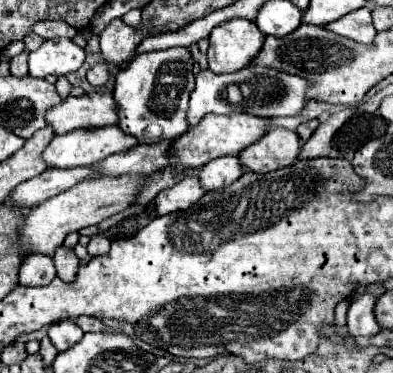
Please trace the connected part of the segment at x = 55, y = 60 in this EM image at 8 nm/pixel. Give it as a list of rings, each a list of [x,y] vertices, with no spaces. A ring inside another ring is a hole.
[[[48,39],[40,49],[32,51],[28,57],[28,67],[32,77],[48,77],[48,75],[68,75],[82,67],[84,49],[78,47],[72,39]]]

